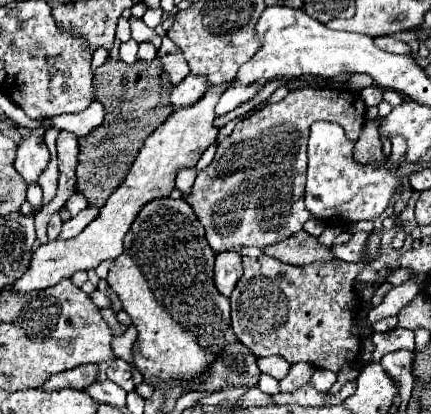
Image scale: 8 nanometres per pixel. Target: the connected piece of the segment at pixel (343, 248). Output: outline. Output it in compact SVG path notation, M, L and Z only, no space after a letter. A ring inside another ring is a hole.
M355 232L355 234L349 238L349 242L345 242L345 244L333 244L333 246L331 246L333 256L335 256L337 260L343 260L343 262L359 262L361 256L363 256L367 238L369 238L367 232Z

